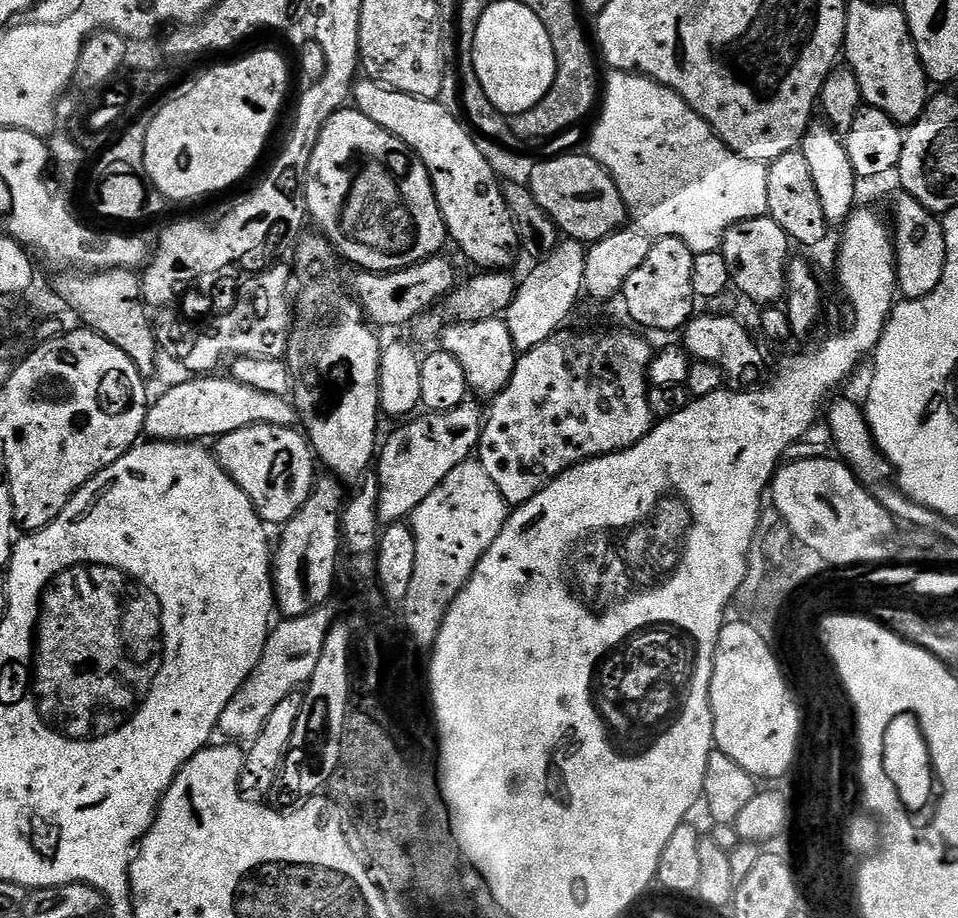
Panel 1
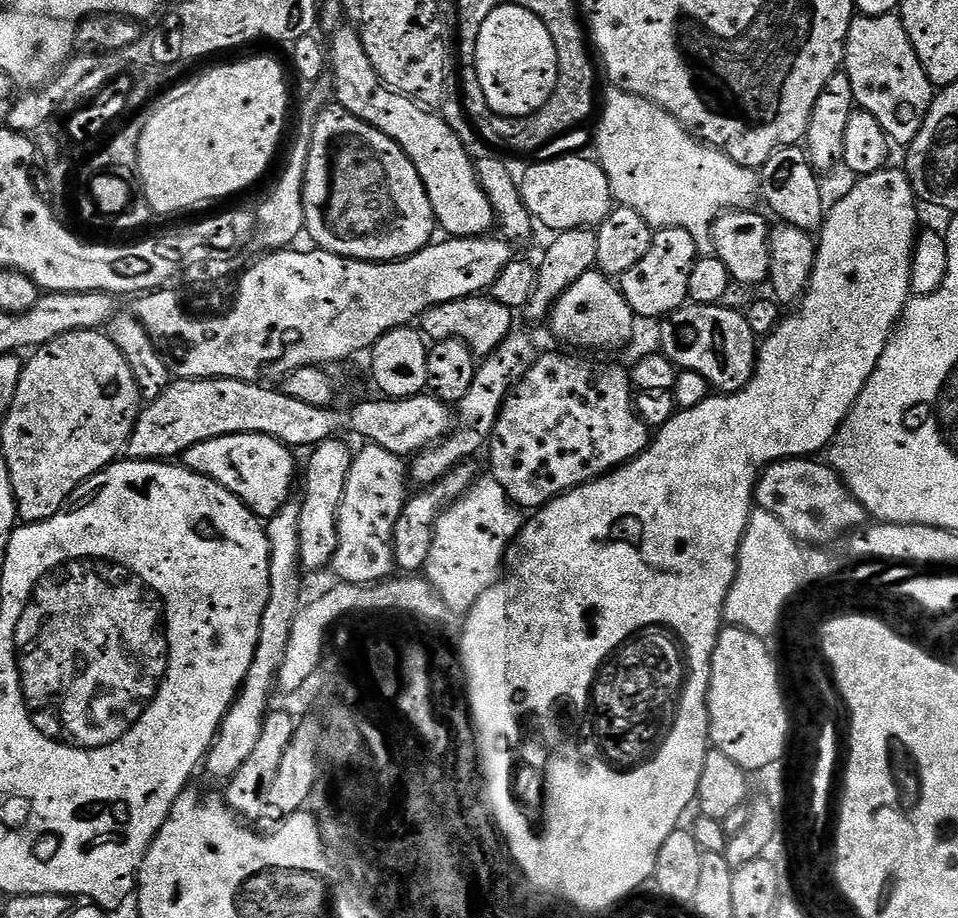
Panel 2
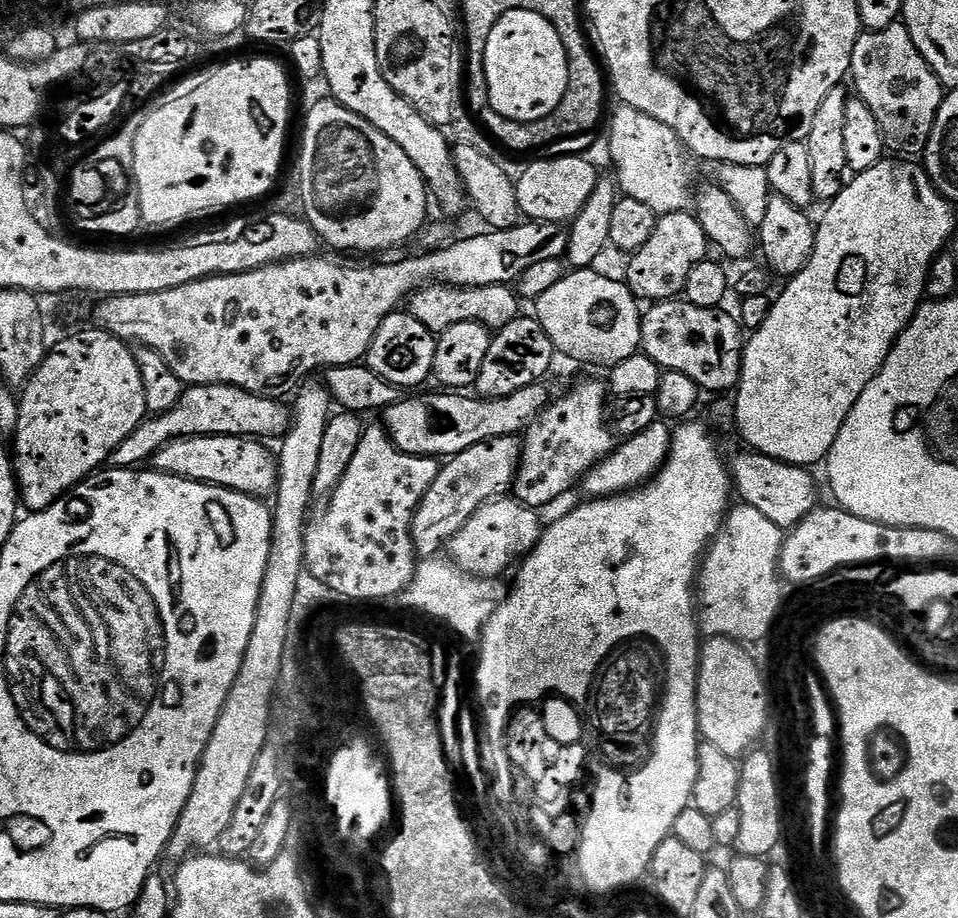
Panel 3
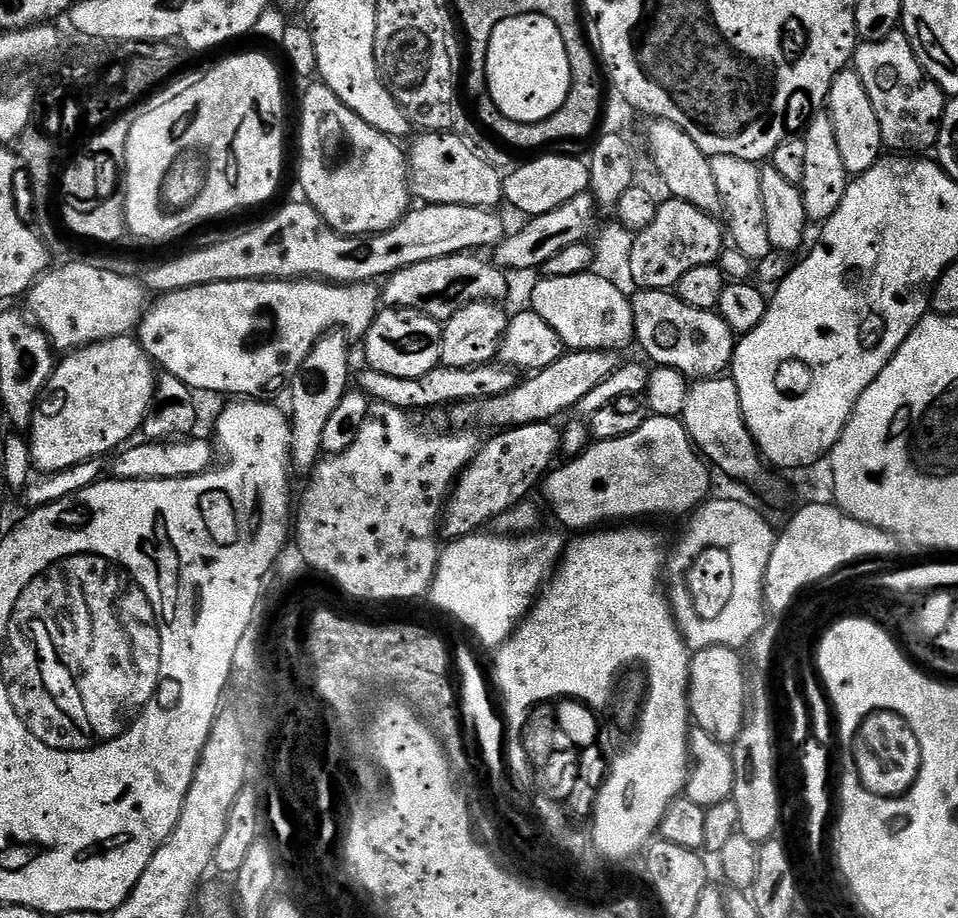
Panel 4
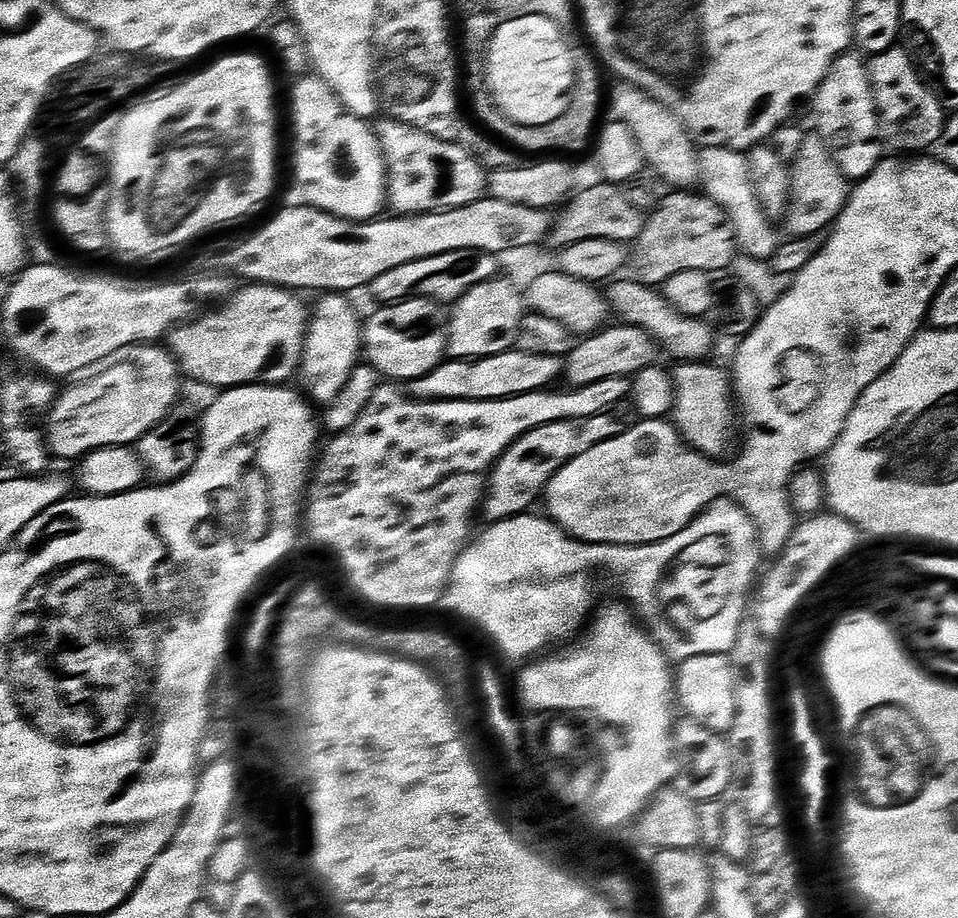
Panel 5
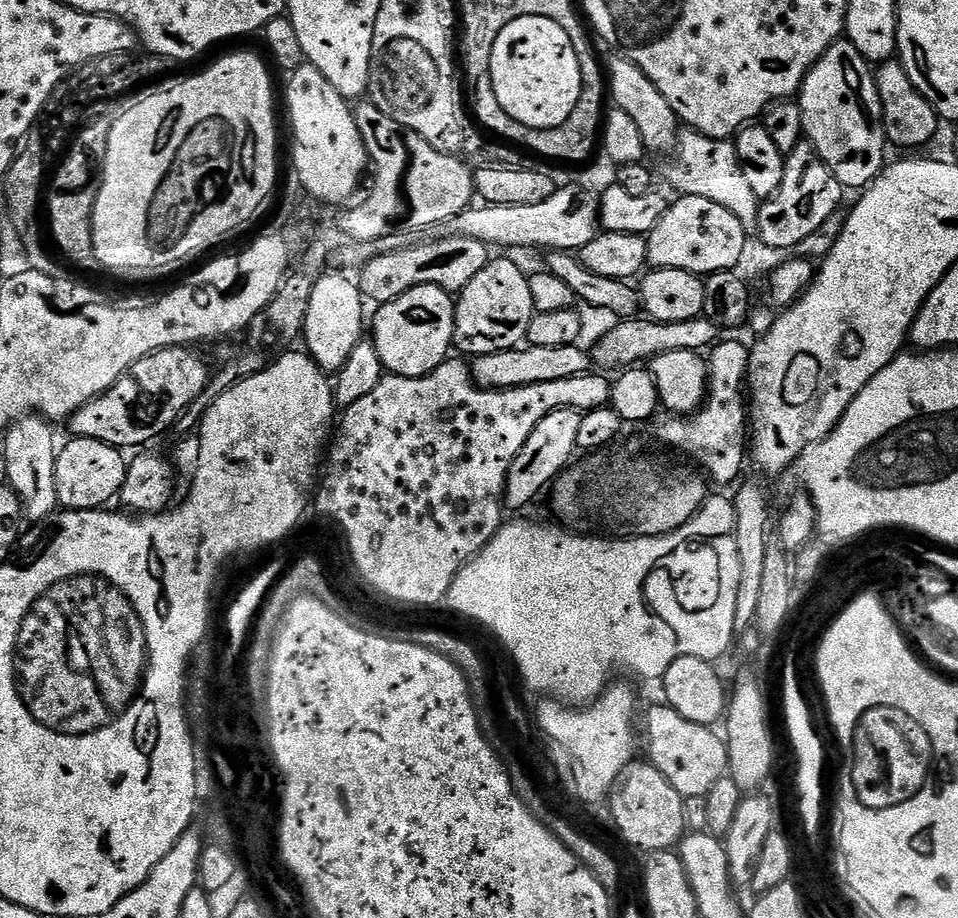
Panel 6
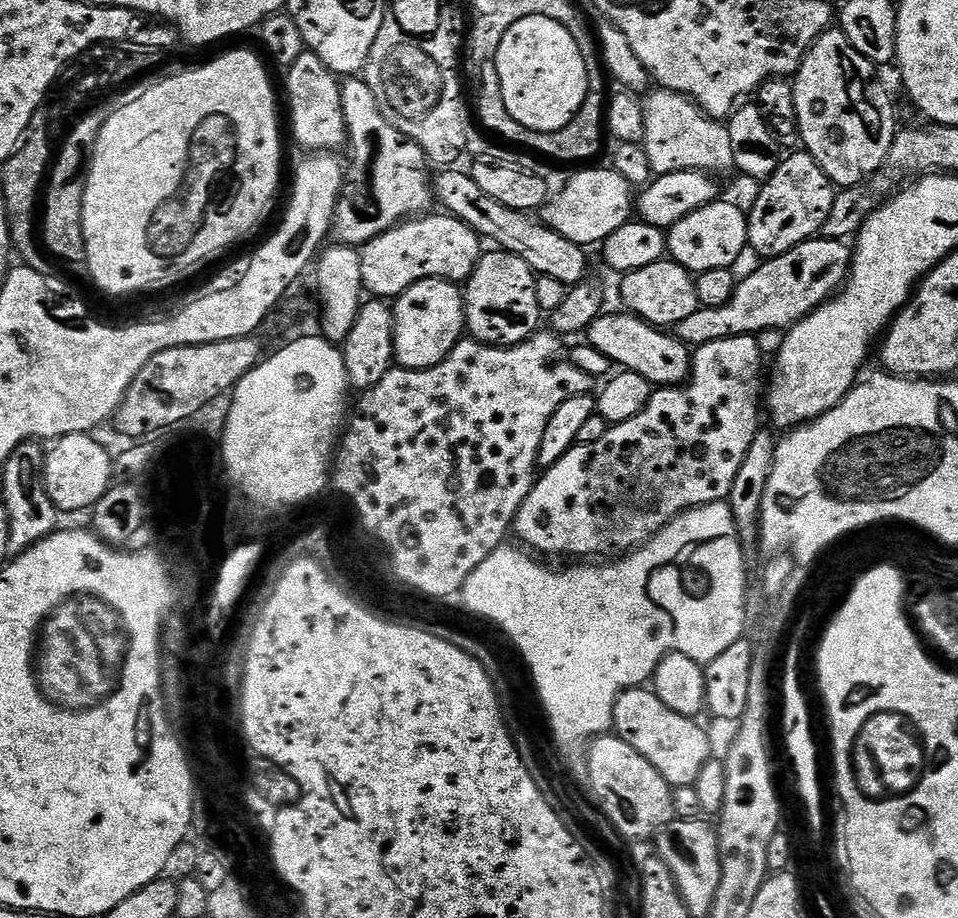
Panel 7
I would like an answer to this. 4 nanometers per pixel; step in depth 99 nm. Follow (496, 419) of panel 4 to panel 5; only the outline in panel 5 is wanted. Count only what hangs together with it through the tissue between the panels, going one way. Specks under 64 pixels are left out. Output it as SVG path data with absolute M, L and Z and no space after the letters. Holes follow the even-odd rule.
M623 322L615 326L605 326L595 334L585 335L565 357L564 378L571 387L590 386L606 378L631 378L657 363L658 345L649 332Z

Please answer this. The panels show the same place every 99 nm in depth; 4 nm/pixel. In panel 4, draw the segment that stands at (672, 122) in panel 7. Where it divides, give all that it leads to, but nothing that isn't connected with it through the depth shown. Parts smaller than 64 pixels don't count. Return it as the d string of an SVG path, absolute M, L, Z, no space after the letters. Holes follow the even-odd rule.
M730 154L714 156L710 159L710 170L714 170L714 183L718 186L718 194L722 194L723 215L728 215L726 232L730 237L731 247L741 251L748 260L760 261L774 250L770 246L770 237L766 235L766 210L762 210L762 186L760 185L761 165L746 158L730 158Z

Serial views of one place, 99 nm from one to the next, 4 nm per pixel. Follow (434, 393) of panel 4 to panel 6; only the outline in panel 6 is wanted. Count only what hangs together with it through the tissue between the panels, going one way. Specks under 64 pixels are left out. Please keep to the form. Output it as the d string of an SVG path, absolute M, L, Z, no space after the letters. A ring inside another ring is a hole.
M579 343L570 346L524 346L502 350L494 354L475 357L471 361L472 380L480 388L499 390L502 388L521 388L542 382L558 382L558 378L574 378L591 373L594 360Z

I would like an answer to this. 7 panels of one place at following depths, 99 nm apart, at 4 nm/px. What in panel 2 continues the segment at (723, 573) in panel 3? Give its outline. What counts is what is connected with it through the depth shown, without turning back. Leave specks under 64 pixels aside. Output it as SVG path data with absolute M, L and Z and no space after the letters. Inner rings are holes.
M763 510L753 511L752 517L748 520L744 540L740 543L740 558L736 562L736 580L728 592L728 597L724 599L724 620L729 625L744 628L747 632L769 632L773 627L780 604L800 581L801 543L792 544L790 538L791 534L786 526L774 515Z

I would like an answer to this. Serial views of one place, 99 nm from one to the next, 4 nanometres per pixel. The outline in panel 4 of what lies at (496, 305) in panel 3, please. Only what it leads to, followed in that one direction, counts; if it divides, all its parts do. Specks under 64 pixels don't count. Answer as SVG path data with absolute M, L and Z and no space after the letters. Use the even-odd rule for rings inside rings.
M483 255L447 256L430 262L418 262L414 266L398 270L383 281L383 307L418 310L430 318L443 322L474 302L504 302L508 296L509 273L499 268L491 259L483 260L480 256Z

